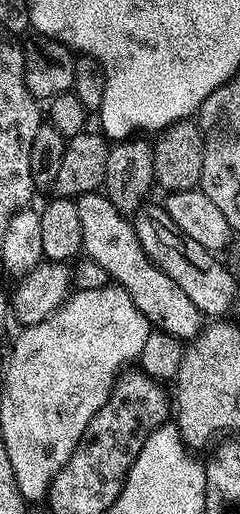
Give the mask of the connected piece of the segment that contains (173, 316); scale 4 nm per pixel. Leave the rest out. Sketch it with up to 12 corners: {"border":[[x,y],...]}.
{"border":[[100,191],[75,198],[83,252],[123,286],[149,326],[201,332],[186,291],[142,251]]}

